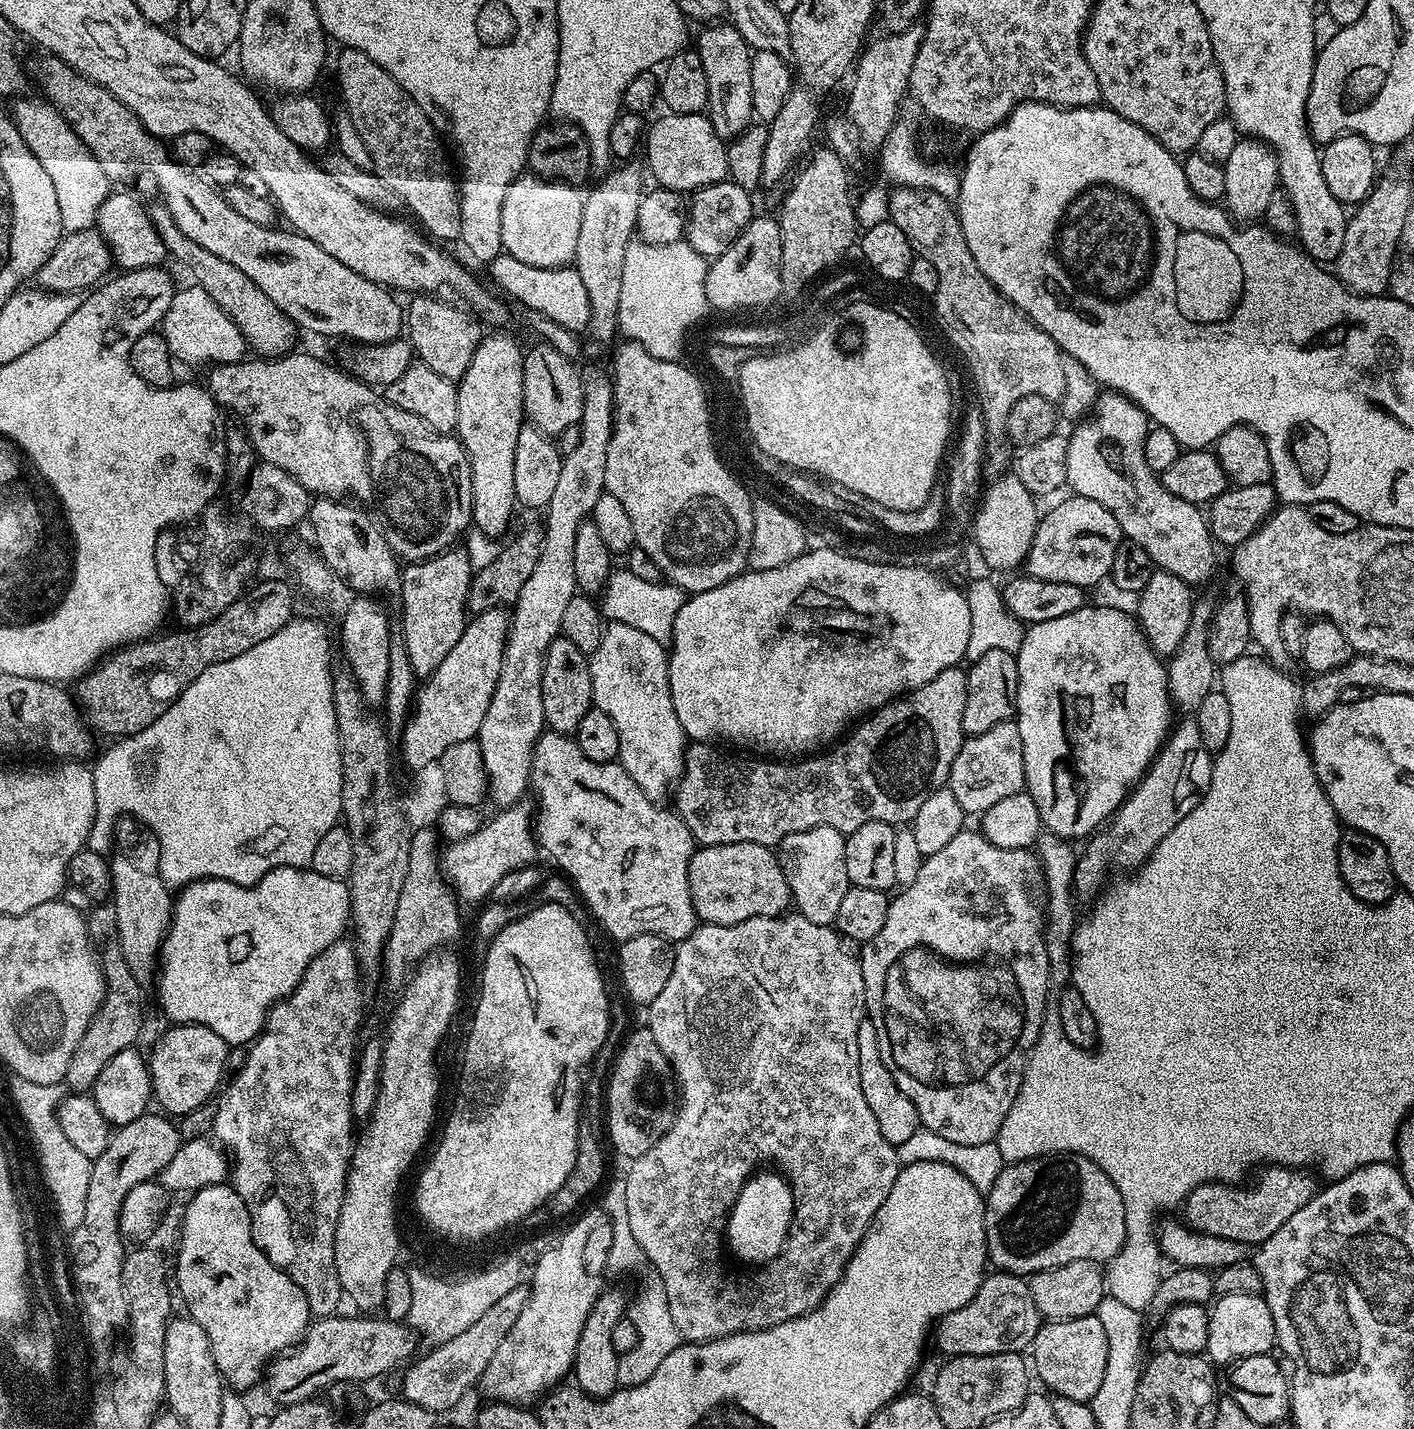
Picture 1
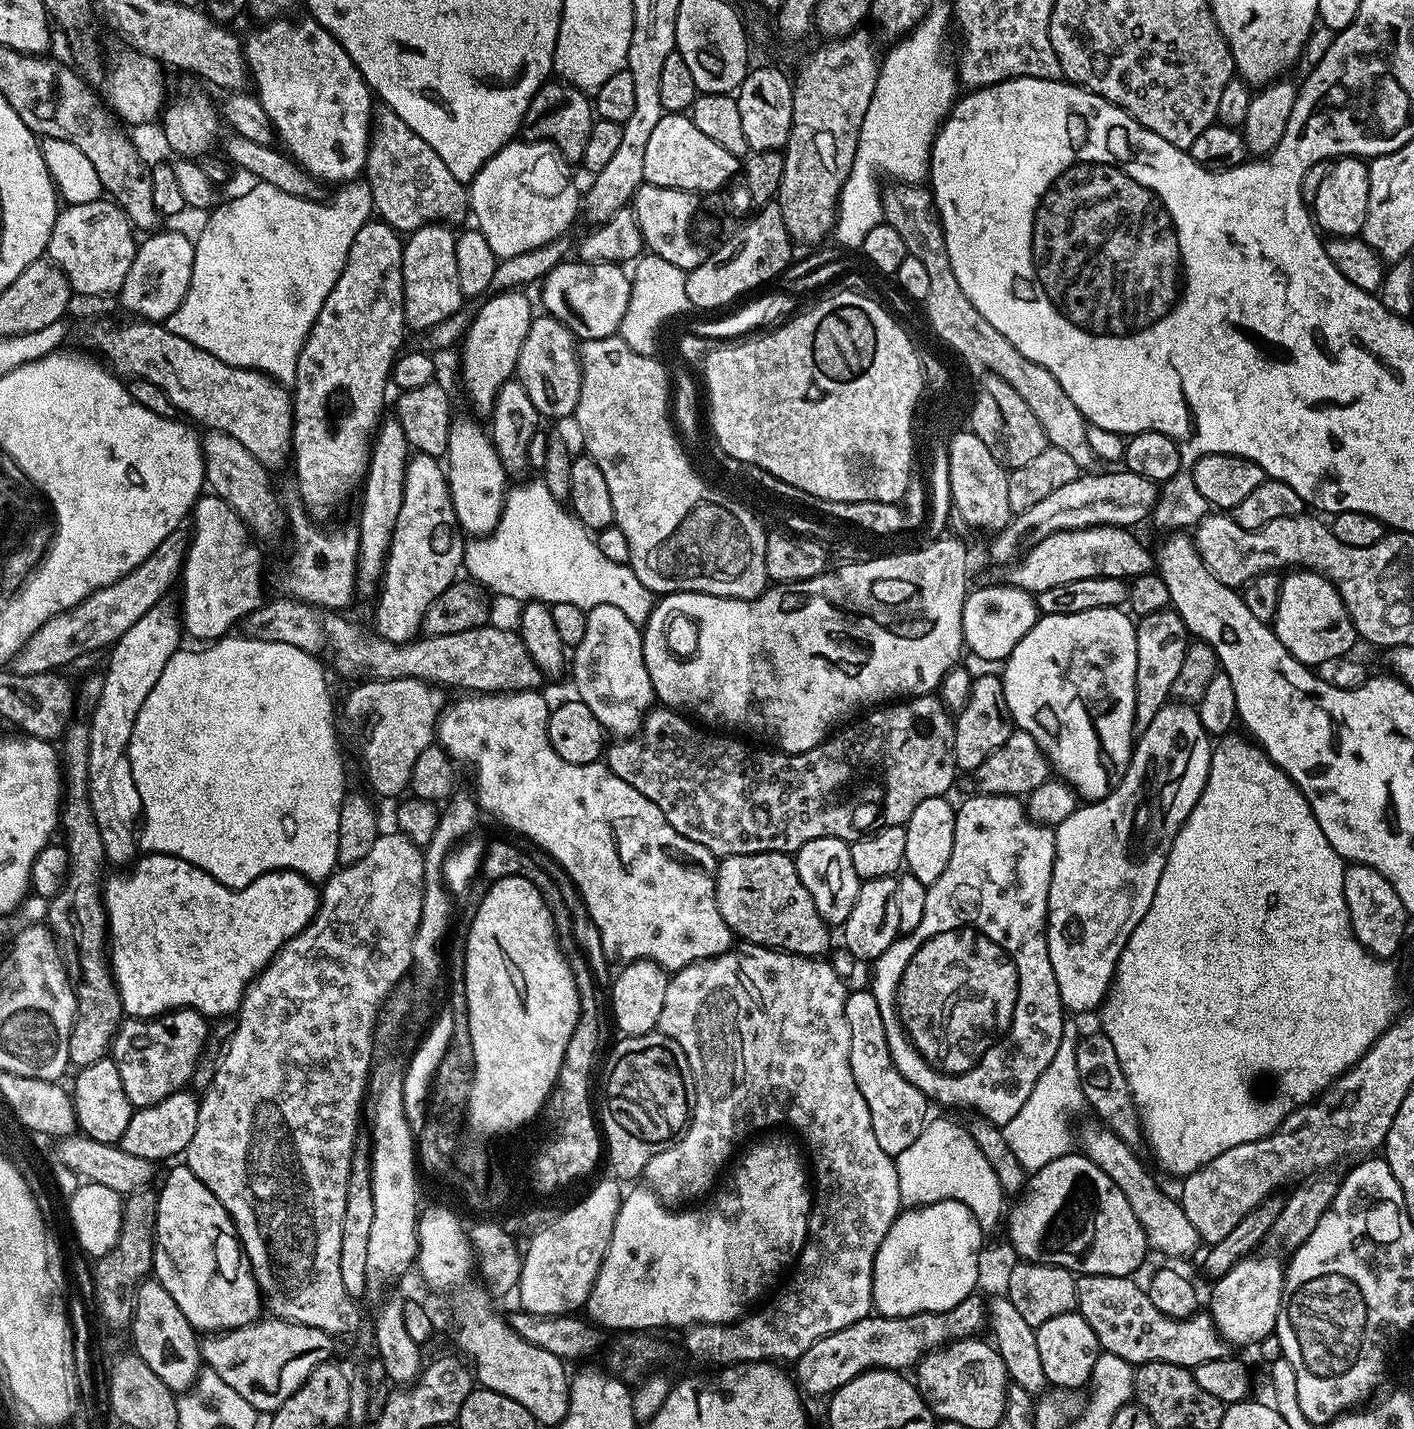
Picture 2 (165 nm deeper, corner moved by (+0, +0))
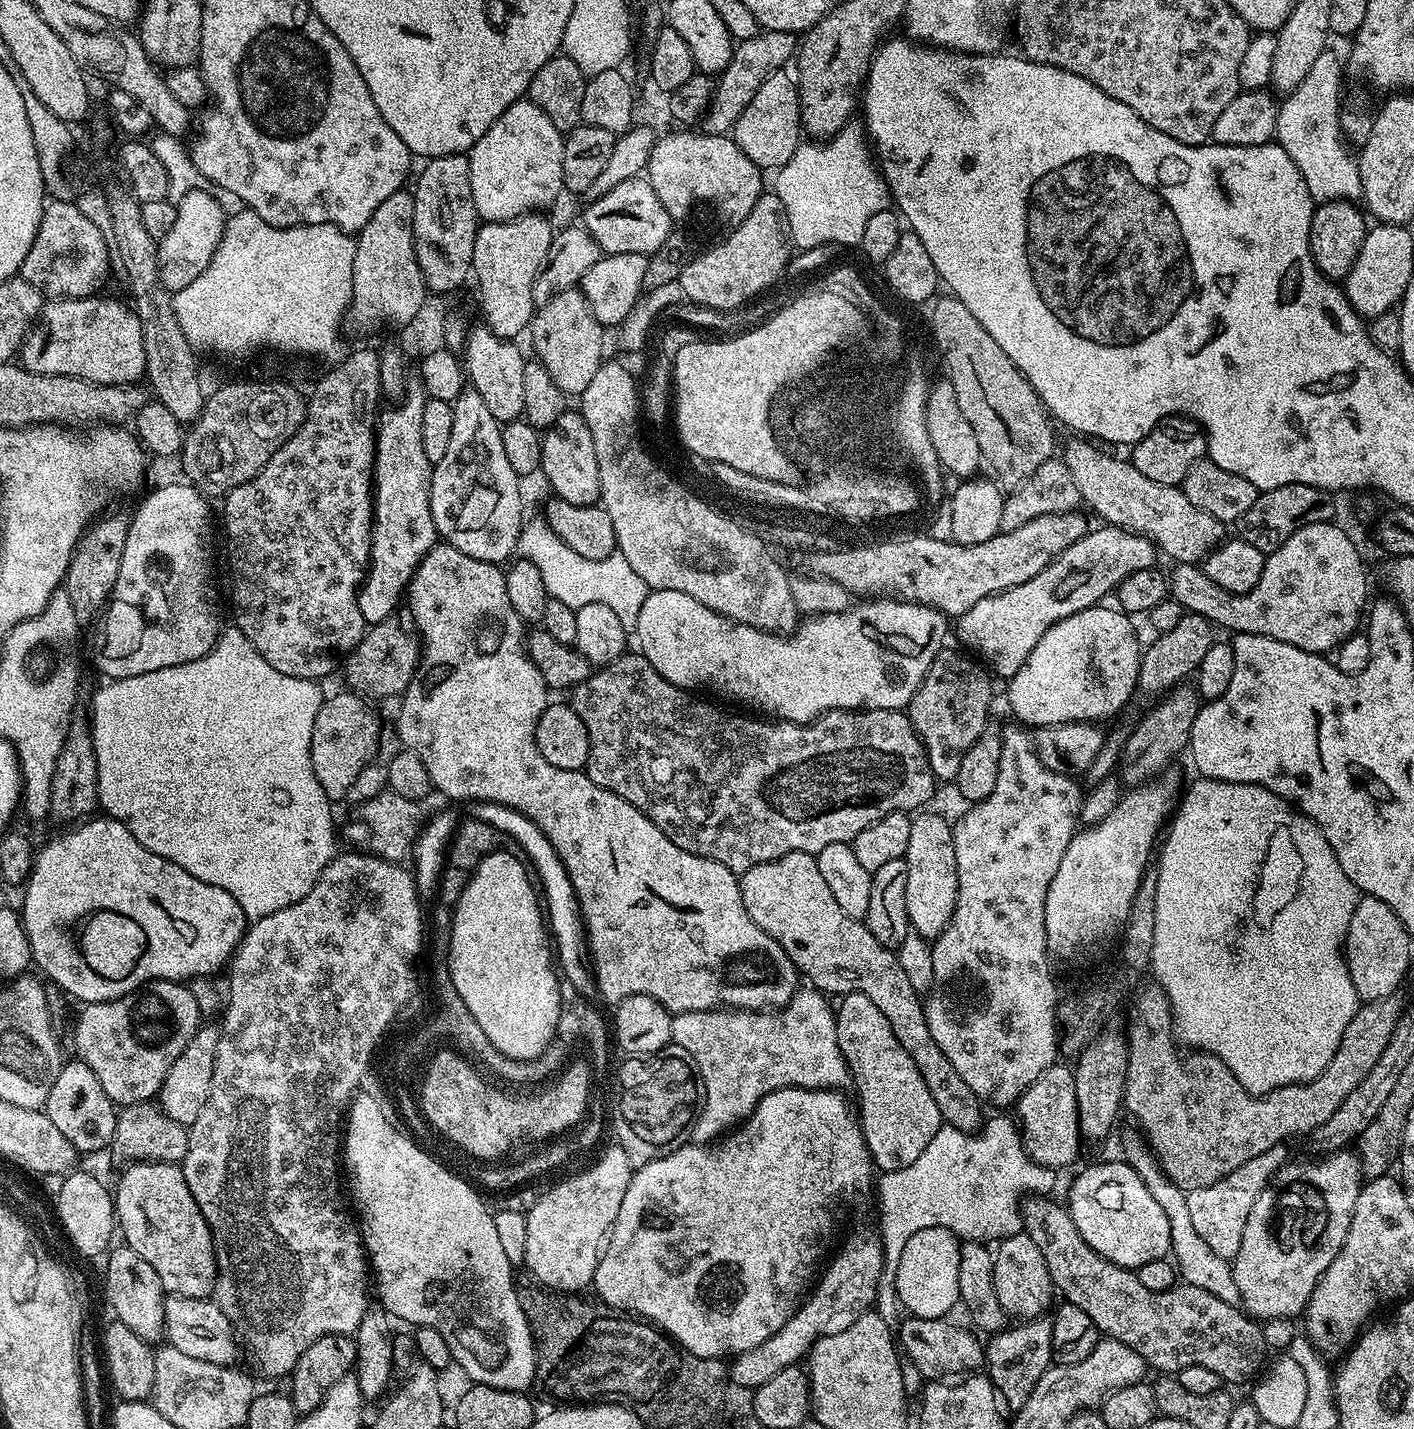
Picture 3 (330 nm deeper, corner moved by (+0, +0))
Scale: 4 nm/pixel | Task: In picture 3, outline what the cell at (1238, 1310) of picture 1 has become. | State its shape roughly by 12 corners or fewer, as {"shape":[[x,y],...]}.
{"shape":[[1341,1150],[1273,1174],[1231,1261],[1243,1311],[1296,1318],[1362,1187]]}

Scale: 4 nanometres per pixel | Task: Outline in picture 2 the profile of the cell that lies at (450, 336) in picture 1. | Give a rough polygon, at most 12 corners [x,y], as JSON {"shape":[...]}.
{"shape":[[457,233],[404,240],[404,323],[416,334],[465,303]]}

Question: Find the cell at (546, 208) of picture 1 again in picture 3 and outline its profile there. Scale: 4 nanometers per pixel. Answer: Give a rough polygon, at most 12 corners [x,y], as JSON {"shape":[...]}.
{"shape":[[515,100],[467,153],[481,221],[548,210],[564,136]]}

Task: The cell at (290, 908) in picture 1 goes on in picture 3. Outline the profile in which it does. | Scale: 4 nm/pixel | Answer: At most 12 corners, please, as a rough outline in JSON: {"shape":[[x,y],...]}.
{"shape":[[100,814],[39,845],[32,964],[81,1005],[217,975],[242,906]]}

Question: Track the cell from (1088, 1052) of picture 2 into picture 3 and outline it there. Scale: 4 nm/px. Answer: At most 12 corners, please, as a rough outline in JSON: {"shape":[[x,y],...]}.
{"shape":[[1135,1131],[1123,1159],[1170,1221],[1179,1279],[1239,1305],[1238,1282],[1190,1223],[1188,1193]]}

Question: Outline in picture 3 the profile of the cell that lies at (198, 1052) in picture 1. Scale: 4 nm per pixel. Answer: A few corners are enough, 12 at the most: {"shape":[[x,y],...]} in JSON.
{"shape":[[149,980],[79,1010],[75,1055],[117,1106],[149,1103],[202,1023]]}

